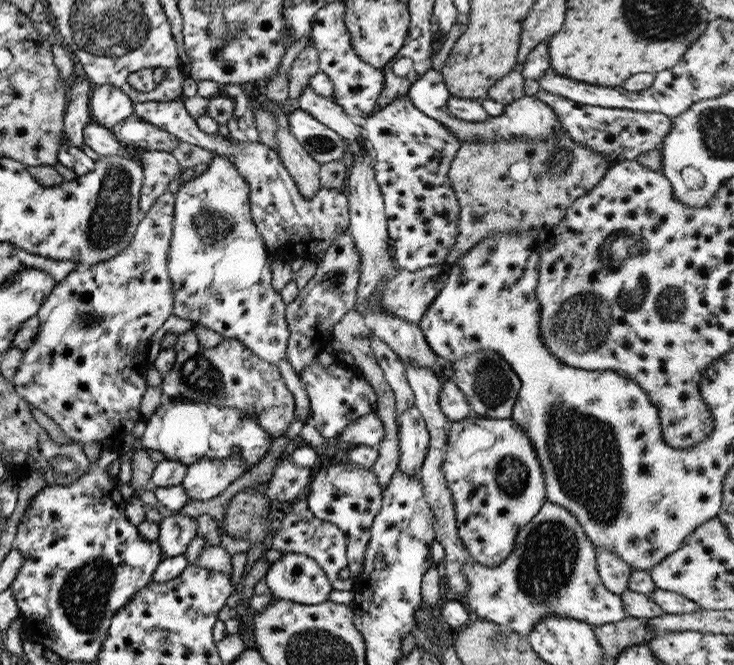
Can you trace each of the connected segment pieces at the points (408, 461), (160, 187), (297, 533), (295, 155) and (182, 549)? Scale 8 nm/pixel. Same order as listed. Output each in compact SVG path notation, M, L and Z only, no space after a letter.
M407 408L396 418L398 423L399 462L398 470L413 474L420 470L428 449L428 434L425 421L415 408Z
M138 150L136 158L142 166L143 176L138 207L144 213L159 195L167 191L176 174L181 174L181 168L171 153L165 151Z
M299 500L290 503L287 512L279 520L279 526L268 539L268 548L281 550L284 553L298 553L311 558L323 569L325 576L331 581L332 589L352 590L356 586L356 579L350 577L346 580L339 580L337 573L346 567L346 536L336 525L318 520L308 510L306 500Z
M277 126L276 140L278 158L283 164L291 180L295 182L299 194L309 200L319 188L318 170L320 164L313 160L301 144L288 132L289 130Z
M179 512L162 518L158 523L158 535L155 541L159 544L164 558L184 554L194 540L197 531L196 520L183 516Z

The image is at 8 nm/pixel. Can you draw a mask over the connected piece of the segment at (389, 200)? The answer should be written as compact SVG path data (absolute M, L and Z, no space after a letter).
M407 96L369 113L360 127L375 152L373 170L384 202L388 244L396 269L415 272L445 262L457 234L459 206L447 176L458 140L443 123L417 110Z

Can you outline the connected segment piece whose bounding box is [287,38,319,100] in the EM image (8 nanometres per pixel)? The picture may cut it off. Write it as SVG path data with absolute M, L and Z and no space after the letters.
M309 38L307 46L297 54L288 72L288 97L291 100L297 99L301 89L308 85L309 78L312 78L318 71L317 50Z

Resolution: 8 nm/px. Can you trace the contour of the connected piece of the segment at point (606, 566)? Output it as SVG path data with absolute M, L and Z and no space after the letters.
M607 550L596 556L596 569L601 584L611 594L623 594L627 590L627 584L632 569L618 557L610 554Z

